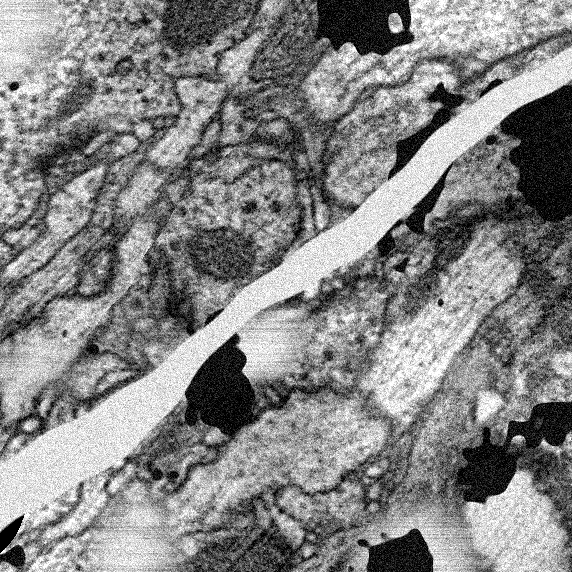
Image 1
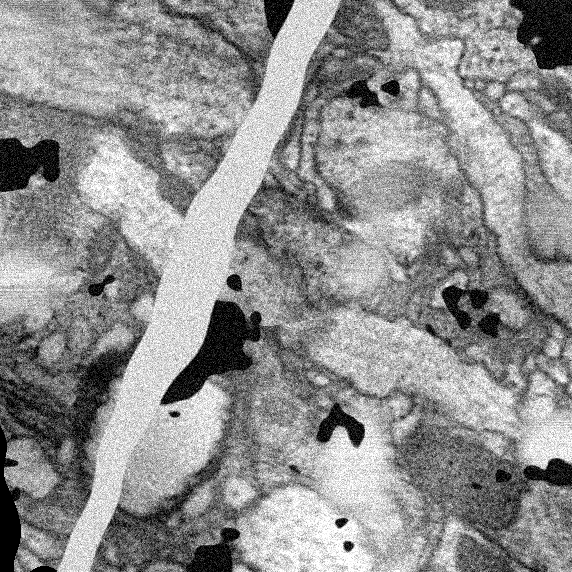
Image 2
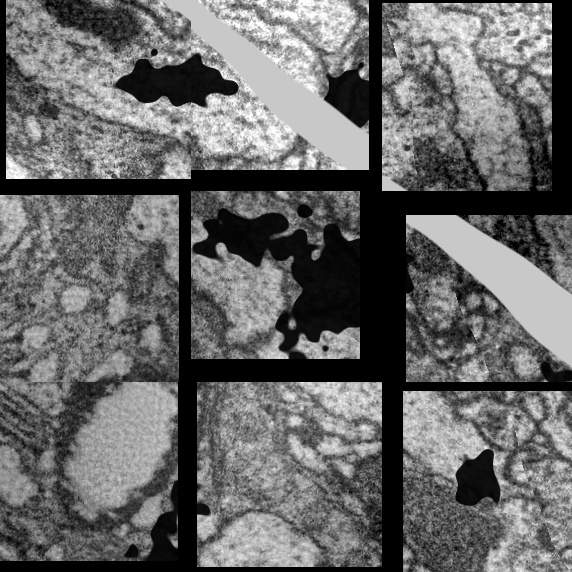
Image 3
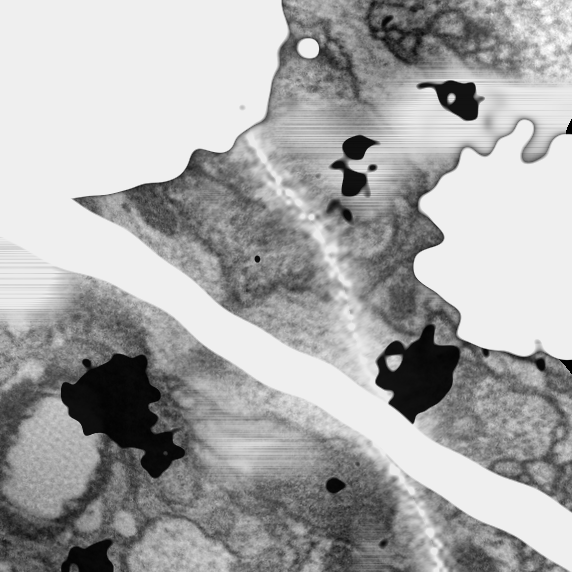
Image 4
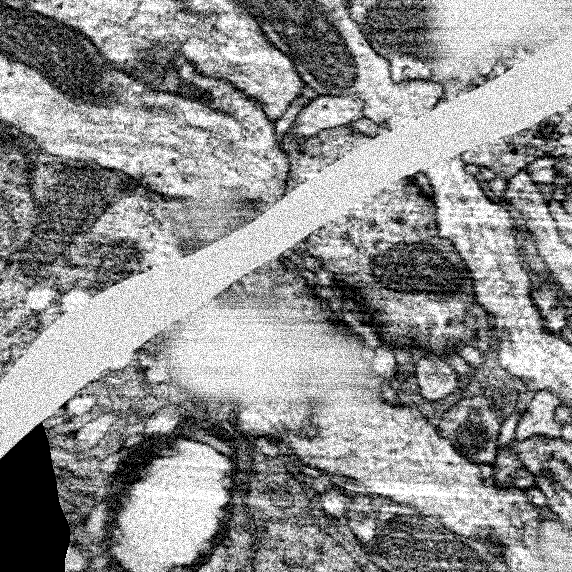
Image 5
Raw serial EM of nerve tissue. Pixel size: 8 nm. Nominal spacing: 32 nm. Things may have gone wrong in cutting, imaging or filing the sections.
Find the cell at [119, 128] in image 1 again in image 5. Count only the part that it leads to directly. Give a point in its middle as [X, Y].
[544, 171]

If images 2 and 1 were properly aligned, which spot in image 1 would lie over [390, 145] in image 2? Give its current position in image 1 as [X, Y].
[223, 212]

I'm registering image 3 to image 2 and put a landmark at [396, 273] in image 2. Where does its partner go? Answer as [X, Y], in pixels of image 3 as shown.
[425, 340]

